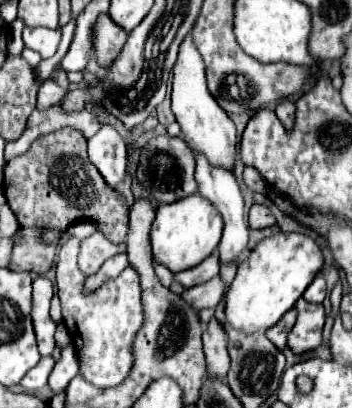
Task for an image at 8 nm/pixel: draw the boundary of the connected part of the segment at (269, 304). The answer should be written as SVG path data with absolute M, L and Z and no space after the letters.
M276 233L264 239L238 265L238 273L224 295L224 313L228 325L244 333L268 331L268 327L274 327L282 315L294 307L320 269L322 253L310 237L302 233Z

